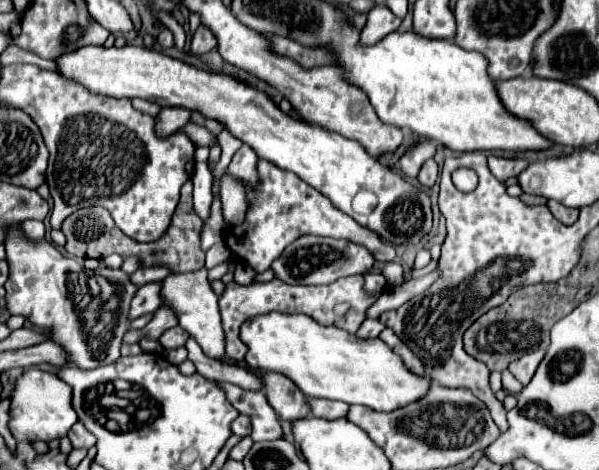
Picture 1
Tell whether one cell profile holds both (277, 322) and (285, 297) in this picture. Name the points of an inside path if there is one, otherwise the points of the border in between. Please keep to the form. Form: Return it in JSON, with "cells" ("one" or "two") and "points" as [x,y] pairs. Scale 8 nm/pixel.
{"cells":"two","points":[[239,333],[240,327],[248,319],[256,315],[260,316],[264,313],[271,313],[272,311],[287,314],[306,314],[319,323]]}

